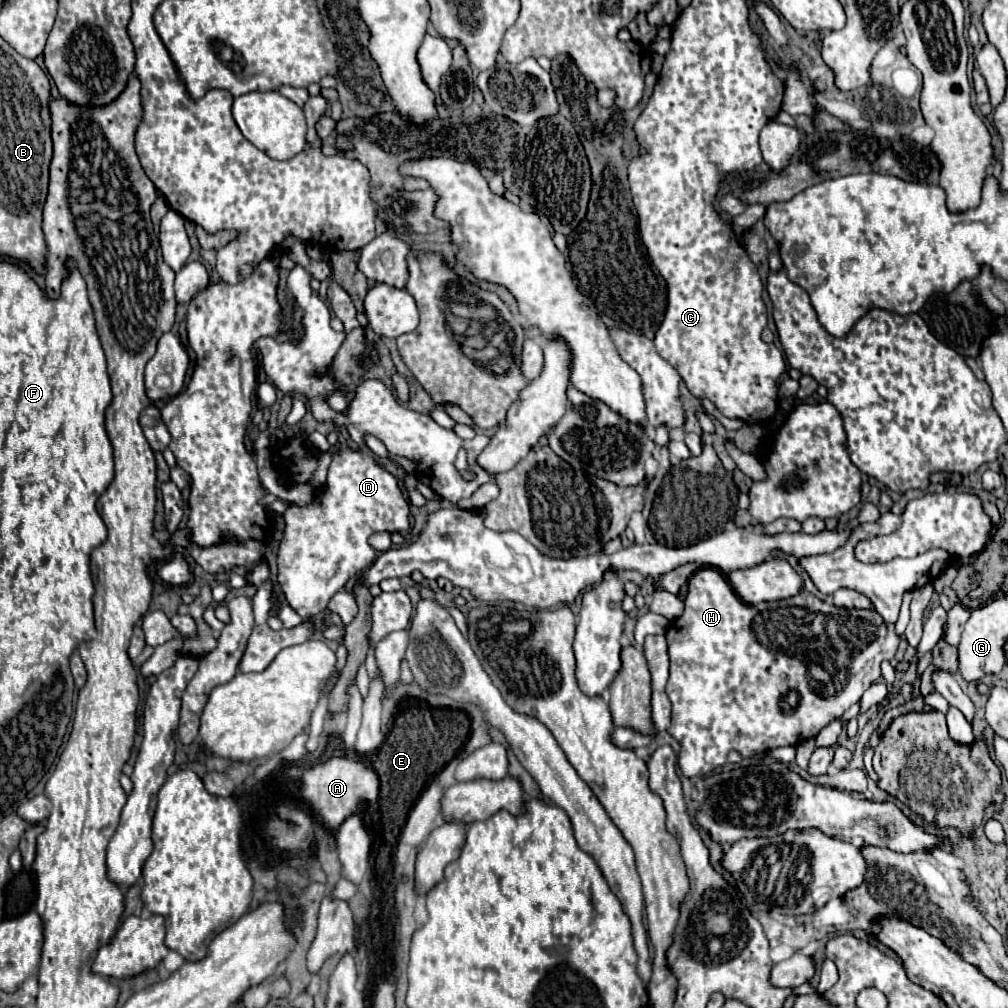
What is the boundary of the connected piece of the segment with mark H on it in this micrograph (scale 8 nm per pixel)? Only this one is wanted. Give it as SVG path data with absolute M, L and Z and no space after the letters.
M701 568L689 578L689 590L685 596L685 612L677 620L673 620L667 628L667 646L669 646L671 668L669 668L666 693L673 704L673 722L671 722L669 734L681 744L677 762L679 762L683 776L693 778L693 776L709 776L715 770L719 770L727 762L729 750L737 750L743 756L753 756L757 752L767 752L767 750L773 750L779 746L795 746L797 740L815 738L831 720L841 718L849 706L859 702L863 692L871 684L875 684L875 680L881 678L879 666L883 660L891 660L895 656L895 652L899 648L899 636L895 634L893 626L887 626L883 622L883 618L879 618L879 614L875 614L875 610L871 610L871 608L869 610L837 608L833 604L819 600L805 588L795 596L795 600L785 598L779 602L761 602L757 606L747 606L741 598L737 598L737 594L731 590L729 582L725 580L723 574L719 574L719 570Z

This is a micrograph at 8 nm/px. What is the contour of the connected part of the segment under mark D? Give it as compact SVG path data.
M339 450L329 466L325 490L321 490L307 506L289 506L285 516L285 534L279 546L277 580L285 592L289 606L299 616L317 616L321 614L331 596L337 590L343 590L349 578L359 572L367 572L373 560L377 558L377 550L369 544L369 536L375 532L403 532L409 530L409 504L401 494L397 478L387 472L369 452L365 450Z

